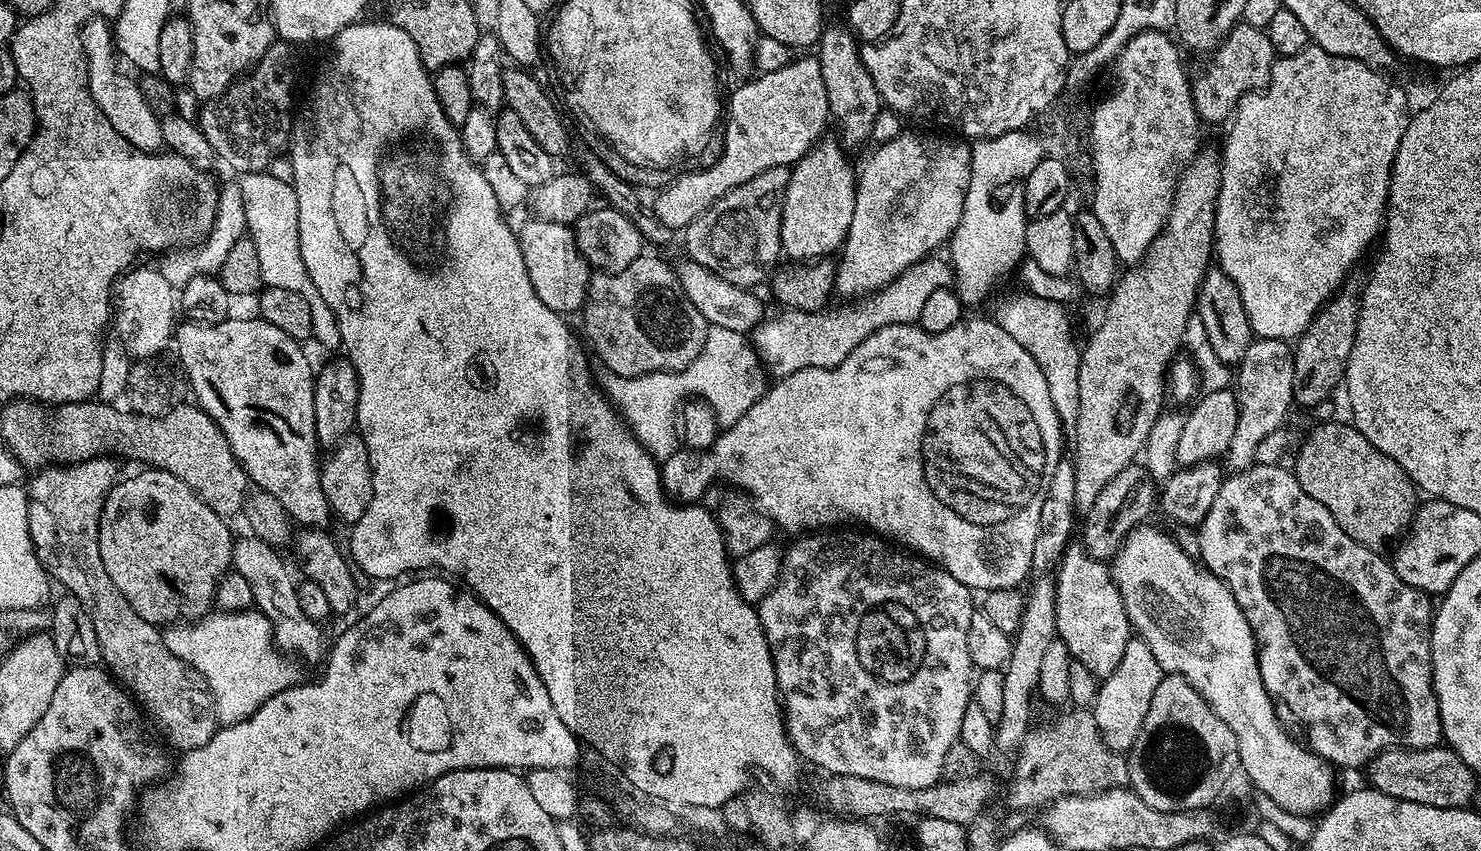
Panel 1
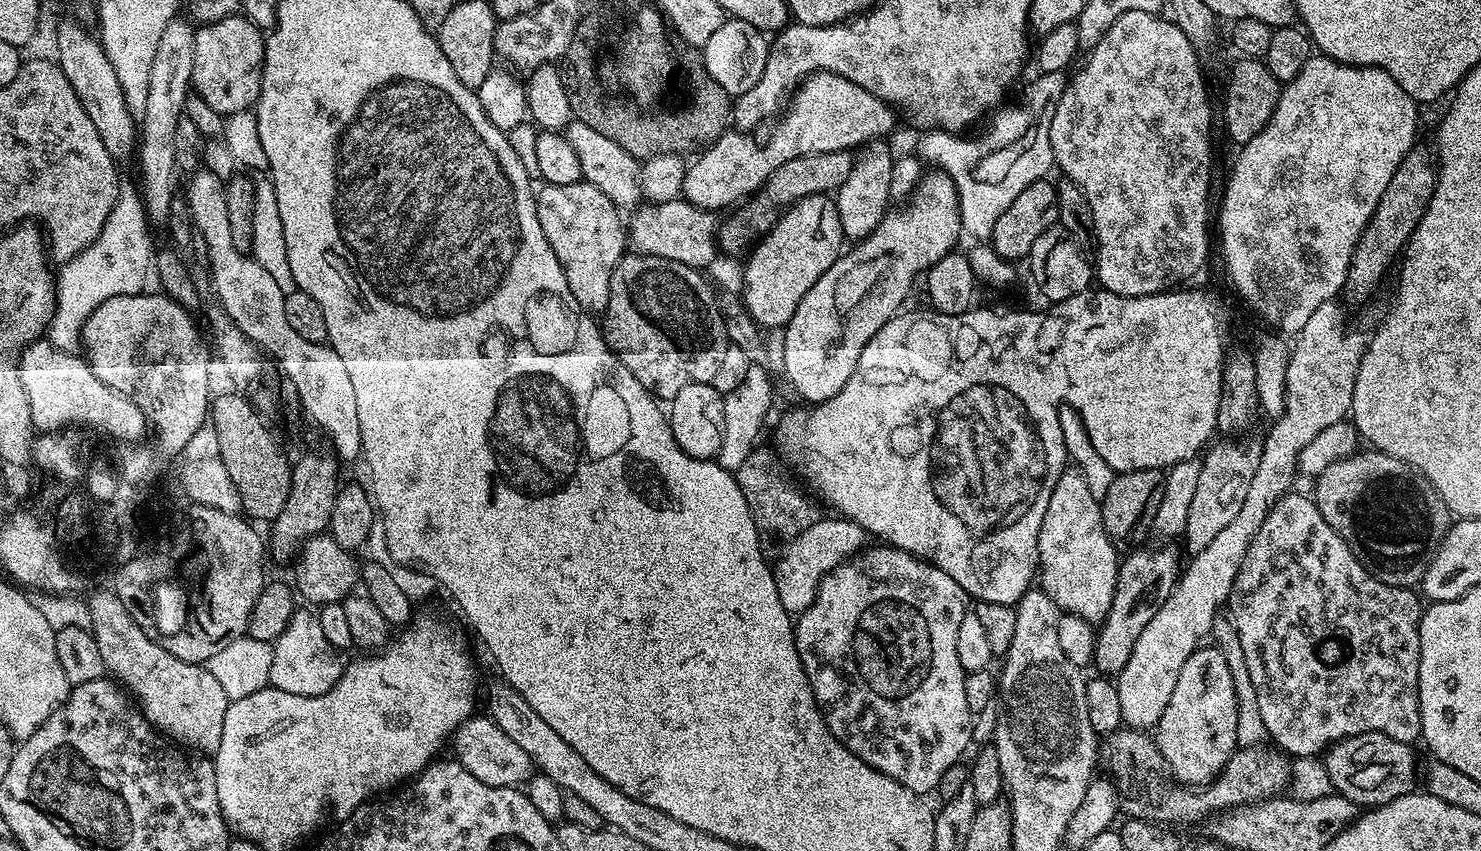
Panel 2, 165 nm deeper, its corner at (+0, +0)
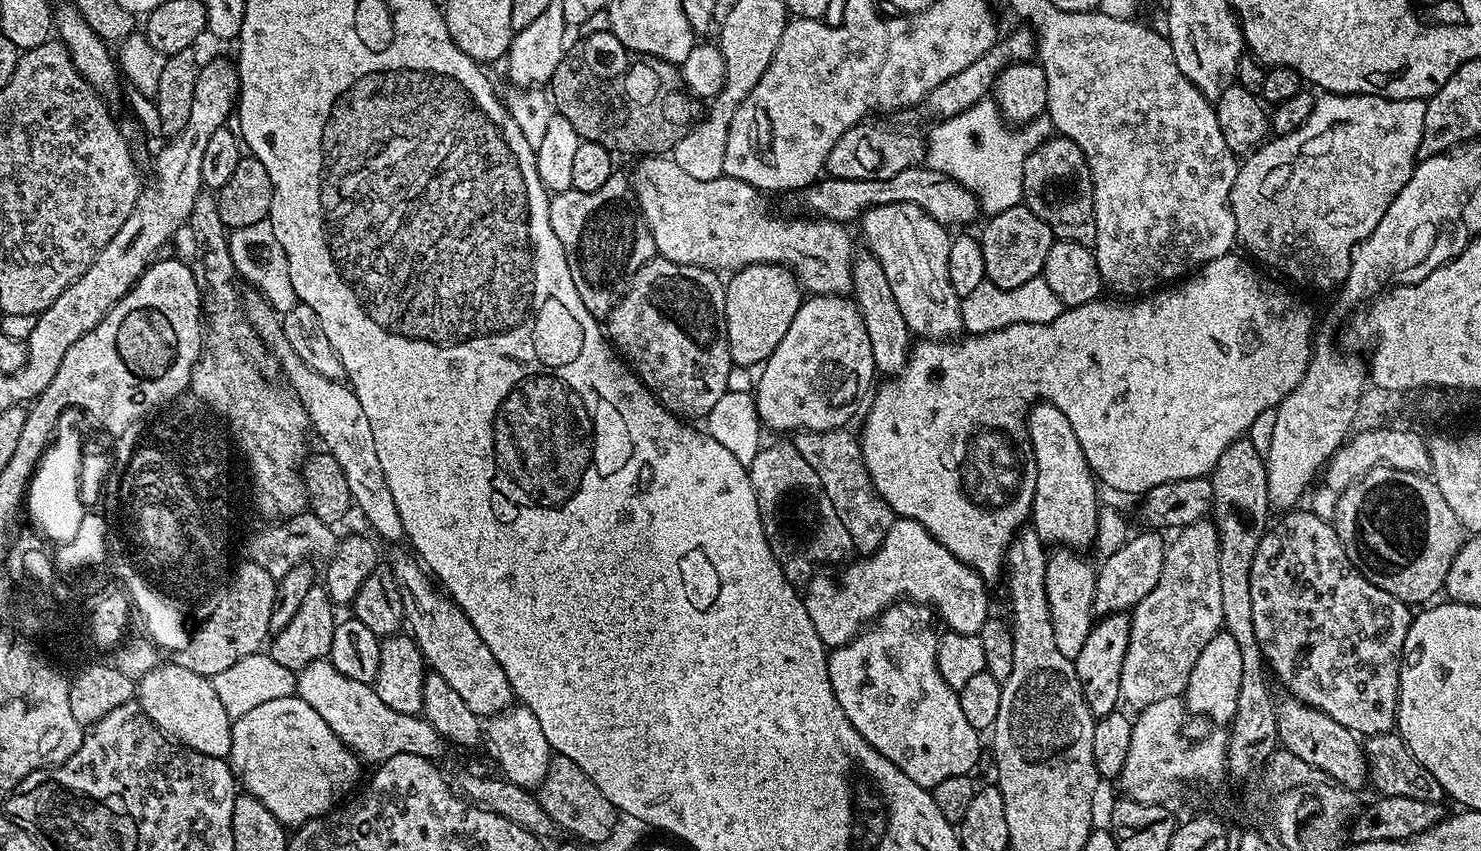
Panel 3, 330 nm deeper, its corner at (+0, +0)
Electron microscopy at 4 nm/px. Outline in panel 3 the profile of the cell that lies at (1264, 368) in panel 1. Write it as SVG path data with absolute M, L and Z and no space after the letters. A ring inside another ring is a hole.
M1205 518L1173 536L1164 550L1158 586L1130 612L1130 646L1126 646L1126 659L1122 661L1120 699L1133 710L1162 702L1162 698L1183 697L1202 646L1224 627L1218 528Z

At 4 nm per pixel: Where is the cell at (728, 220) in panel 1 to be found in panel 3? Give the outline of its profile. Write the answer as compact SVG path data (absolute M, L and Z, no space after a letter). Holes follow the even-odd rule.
M855 124L838 142L826 158L824 167L827 175L834 180L873 180L874 178L894 178L901 170L915 168L925 159L925 141L912 132L891 128L888 124Z

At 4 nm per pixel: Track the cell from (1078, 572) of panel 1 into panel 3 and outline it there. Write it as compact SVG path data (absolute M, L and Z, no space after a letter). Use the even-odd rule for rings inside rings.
M1037 402L1028 409L1028 442L1036 459L1036 485L1034 486L1034 502L1032 503L1031 527L1036 529L1041 540L1048 546L1067 546L1072 550L1084 550L1093 543L1096 534L1095 522L1098 507L1096 488L1098 481L1094 475L1093 465L1082 450L1082 442L1078 442L1078 434L1074 434L1074 426L1070 426L1070 418L1058 410L1058 406L1047 402Z

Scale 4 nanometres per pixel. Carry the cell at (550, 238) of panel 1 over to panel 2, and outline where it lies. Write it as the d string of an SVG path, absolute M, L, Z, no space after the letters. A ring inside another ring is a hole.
M587 182L578 184L544 184L535 193L536 213L538 222L542 222L542 234L546 234L546 242L550 242L550 250L558 258L562 270L566 274L568 289L574 294L574 298L580 303L581 308L588 314L603 313L604 307L610 298L610 278L618 266L618 262L626 255L628 234L625 221L620 221L621 209L617 208L602 190Z

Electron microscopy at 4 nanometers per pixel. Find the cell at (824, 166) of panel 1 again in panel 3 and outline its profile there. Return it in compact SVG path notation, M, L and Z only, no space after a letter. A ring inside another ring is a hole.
M751 264L739 268L727 277L724 290L724 313L726 314L726 338L733 365L755 369L763 365L765 360L774 354L778 342L786 338L786 330L790 330L790 322L794 322L794 314L798 314L802 303L802 289L796 276L782 264Z

